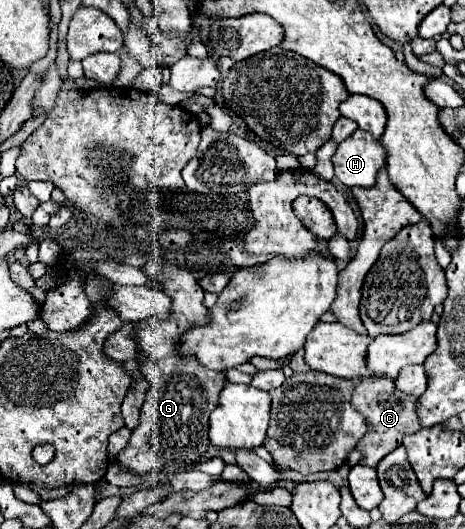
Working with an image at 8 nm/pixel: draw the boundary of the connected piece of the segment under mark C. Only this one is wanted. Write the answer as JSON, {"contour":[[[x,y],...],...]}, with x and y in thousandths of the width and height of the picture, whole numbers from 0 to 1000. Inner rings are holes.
{"contour":[[[794,715],[772,718],[755,756],[759,756],[763,771],[776,775],[776,783],[789,794],[789,805],[794,805],[789,820],[768,839],[768,851],[776,854],[772,877],[811,881],[828,858],[837,858],[862,843],[867,824],[892,820],[897,813],[905,813],[901,786],[897,786],[897,756],[901,752],[888,745],[858,741],[849,733],[845,718],[794,718]]]}

